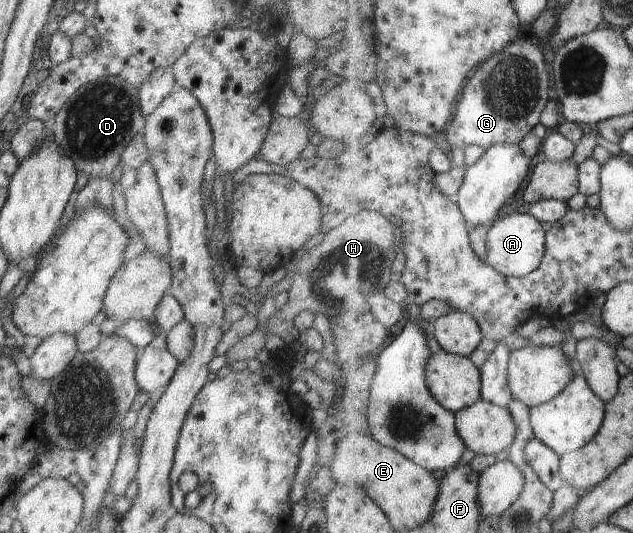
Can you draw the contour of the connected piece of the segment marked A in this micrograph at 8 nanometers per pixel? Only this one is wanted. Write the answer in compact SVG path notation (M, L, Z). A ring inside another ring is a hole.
M514 212L498 220L490 229L487 262L504 275L528 277L543 264L546 252L547 231L541 220L536 219L531 212Z

